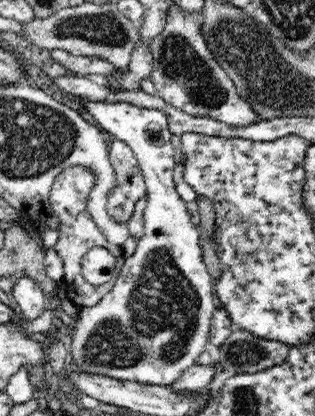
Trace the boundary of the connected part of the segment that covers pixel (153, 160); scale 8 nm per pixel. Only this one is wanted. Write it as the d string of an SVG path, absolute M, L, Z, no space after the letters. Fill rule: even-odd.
M75 96L80 105L97 120L97 125L115 138L124 141L134 151L142 168L143 179L147 186L147 205L143 211L144 233L136 240L135 251L125 258L117 281L111 291L92 307L83 307L78 314L79 320L65 314L62 309L52 305L37 320L24 322L25 333L34 336L45 335L54 318L60 319L67 327L74 327L72 344L69 346L70 358L78 370L93 375L133 380L145 385L169 386L192 365L206 350L209 342L211 319L219 309L214 280L207 272L203 262L203 250L199 247L199 232L190 220L187 202L181 199L173 182L175 149L170 142L173 133L167 123L167 116L155 108L140 108L123 102L91 101Z

